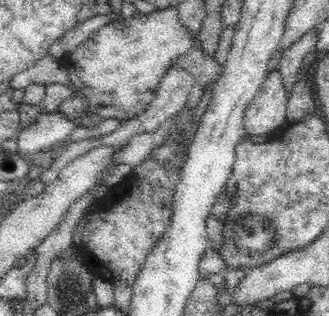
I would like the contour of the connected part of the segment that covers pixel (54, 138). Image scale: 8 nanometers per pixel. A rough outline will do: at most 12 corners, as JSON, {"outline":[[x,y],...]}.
{"outline":[[39,114],[17,136],[18,154],[47,151],[67,140],[70,120]]}

